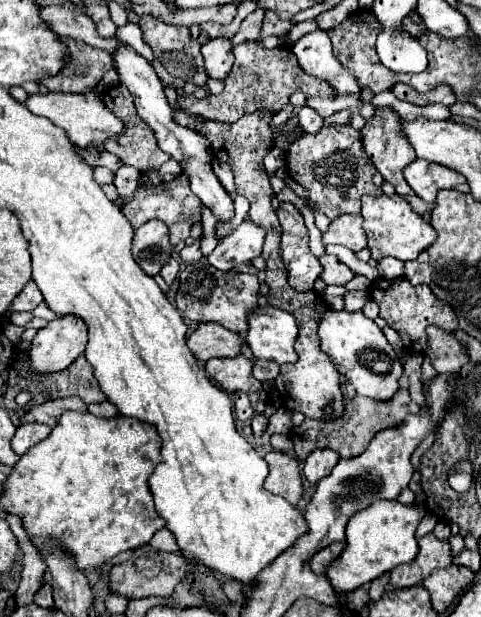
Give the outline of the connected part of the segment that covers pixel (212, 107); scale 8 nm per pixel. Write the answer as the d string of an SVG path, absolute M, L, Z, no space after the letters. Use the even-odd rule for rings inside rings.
M246 42L234 46L234 56L236 62L230 74L226 76L226 86L222 94L202 98L202 100L196 100L192 96L178 98L178 104L180 108L184 108L186 114L200 114L204 120L218 120L224 124L232 124L244 114L256 110L268 110L276 114L282 106L288 104L288 98L296 90L302 90L308 96L330 96L330 88L326 88L326 84L318 84L318 80L312 80L312 76L302 72L290 46L268 50L262 46L262 42Z

